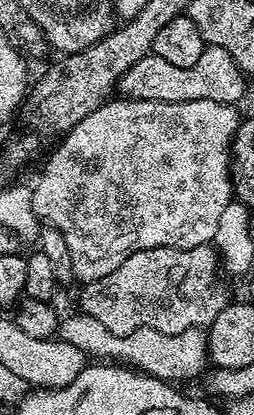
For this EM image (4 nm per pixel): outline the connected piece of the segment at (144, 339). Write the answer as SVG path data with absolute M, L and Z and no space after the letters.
M74 313L60 320L59 335L85 351L86 356L110 355L113 358L110 360L120 361L144 374L166 381L196 380L209 363L209 340L200 327L192 327L183 333L159 333L159 329L140 327L130 335L112 335L106 327L99 325L89 316Z

